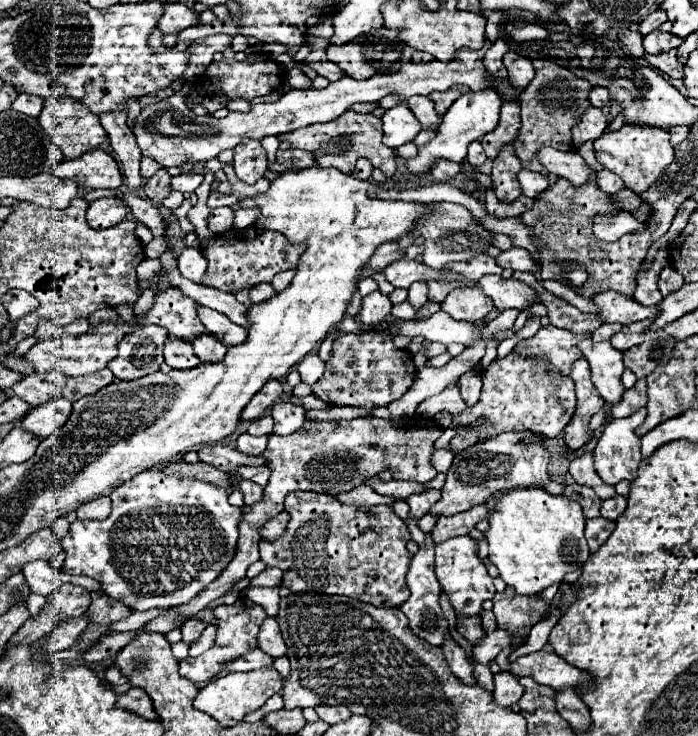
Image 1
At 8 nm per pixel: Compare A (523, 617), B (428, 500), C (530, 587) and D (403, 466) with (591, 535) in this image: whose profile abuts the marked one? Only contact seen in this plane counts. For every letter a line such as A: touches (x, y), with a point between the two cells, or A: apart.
A: apart
B: apart
C: touches (585, 537)
D: apart

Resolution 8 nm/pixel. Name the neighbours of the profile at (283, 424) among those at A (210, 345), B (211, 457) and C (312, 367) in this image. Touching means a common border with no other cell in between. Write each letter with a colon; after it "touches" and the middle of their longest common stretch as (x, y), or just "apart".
A: apart
B: apart
C: apart

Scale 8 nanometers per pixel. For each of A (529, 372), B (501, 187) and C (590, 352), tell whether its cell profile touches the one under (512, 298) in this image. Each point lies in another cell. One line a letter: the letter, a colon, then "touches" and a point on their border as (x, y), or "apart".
A: apart
B: apart
C: apart

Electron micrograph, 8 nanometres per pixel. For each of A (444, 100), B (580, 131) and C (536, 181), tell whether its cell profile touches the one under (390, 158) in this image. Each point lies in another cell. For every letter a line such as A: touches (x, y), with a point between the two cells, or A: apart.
A: apart
B: apart
C: apart

